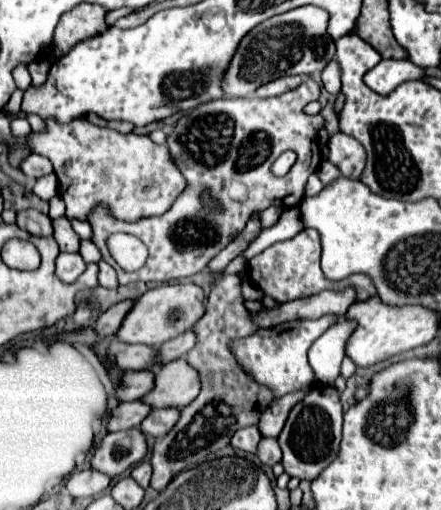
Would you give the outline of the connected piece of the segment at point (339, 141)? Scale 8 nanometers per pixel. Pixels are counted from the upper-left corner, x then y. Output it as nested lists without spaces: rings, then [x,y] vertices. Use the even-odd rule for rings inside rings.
[[[335,133],[329,139],[329,161],[339,167],[339,171],[347,179],[359,179],[367,161],[367,153],[357,139],[351,139],[343,133]]]

